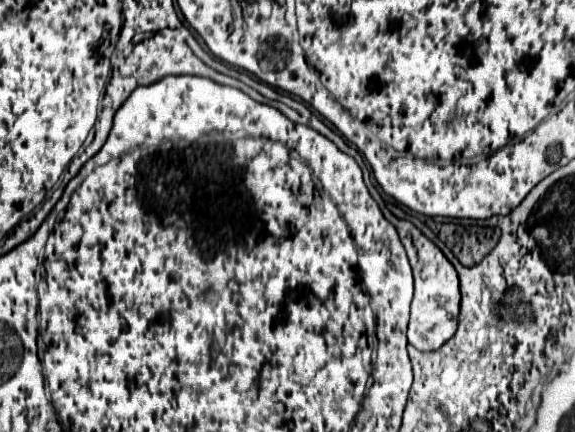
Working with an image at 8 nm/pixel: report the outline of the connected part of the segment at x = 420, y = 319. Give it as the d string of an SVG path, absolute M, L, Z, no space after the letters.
M391 219L395 225L401 243L407 251L407 257L413 267L415 277L415 297L411 303L411 321L409 321L409 343L419 351L439 349L443 341L447 341L457 329L457 315L459 315L459 279L455 267L449 259L441 253L441 249L427 239L411 221L405 219Z

